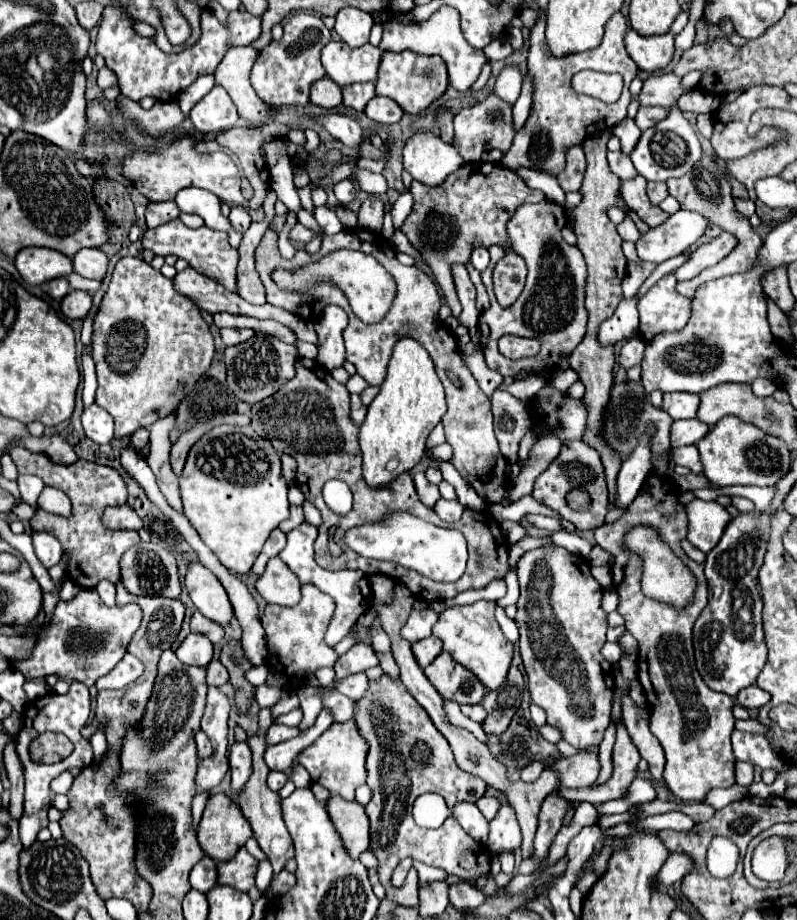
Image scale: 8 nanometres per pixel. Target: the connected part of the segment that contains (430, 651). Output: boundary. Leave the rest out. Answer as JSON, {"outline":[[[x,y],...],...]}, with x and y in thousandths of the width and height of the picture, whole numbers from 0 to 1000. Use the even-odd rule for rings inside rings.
{"outline":[[[537,692],[537,695],[529,695],[529,697],[522,697],[522,701],[517,701],[517,708],[519,708],[519,714],[524,718],[524,723],[532,727],[535,723],[540,723],[547,712],[555,708],[555,697],[547,695],[547,692]]]}

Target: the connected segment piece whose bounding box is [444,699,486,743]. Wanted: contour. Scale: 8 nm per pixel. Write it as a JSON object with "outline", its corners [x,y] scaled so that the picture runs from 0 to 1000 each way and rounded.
{"outline":[[[558,760],[557,772],[560,773],[560,777],[568,788],[588,793],[601,805],[610,808],[610,798],[604,788],[582,778],[575,764]]]}

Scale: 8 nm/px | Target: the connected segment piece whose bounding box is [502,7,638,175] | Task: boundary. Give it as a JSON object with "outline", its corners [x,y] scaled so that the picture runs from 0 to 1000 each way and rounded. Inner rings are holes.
{"outline":[[[670,8],[670,10],[678,12],[678,21],[675,21],[673,29],[665,34],[665,55],[662,55],[662,79],[669,84],[670,90],[668,118],[665,118],[665,127],[662,127],[660,136],[647,145],[642,162],[637,162],[637,166],[630,171],[630,179],[637,184],[665,182],[665,184],[685,186],[690,190],[700,190],[710,179],[710,166],[715,160],[730,155],[740,147],[765,142],[773,134],[778,134],[785,127],[788,112],[793,110],[793,101],[788,95],[790,95],[793,86],[798,84],[801,73],[788,62],[783,47],[780,47],[785,34],[788,34],[788,27],[785,27],[785,21],[780,18],[780,14],[773,14],[768,18],[768,23],[760,25],[760,36],[758,36],[753,51],[700,64],[688,55],[688,49],[683,45],[683,18],[685,18],[685,14],[680,8]],[[730,75],[780,79],[783,97],[780,97],[778,108],[773,112],[763,114],[763,112],[750,110],[745,105],[723,101],[718,97],[715,88],[718,88],[720,79],[725,79]]]}

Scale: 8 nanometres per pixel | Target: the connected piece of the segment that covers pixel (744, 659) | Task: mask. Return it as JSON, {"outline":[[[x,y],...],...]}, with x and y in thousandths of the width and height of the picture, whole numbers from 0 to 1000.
{"outline":[[[928,558],[911,573],[903,590],[888,601],[883,625],[888,629],[888,658],[871,677],[871,708],[876,729],[883,742],[916,758],[949,742],[954,727],[961,723],[964,703],[956,682],[956,645],[951,638],[951,618],[956,614],[966,582],[966,558],[949,562]]]}

